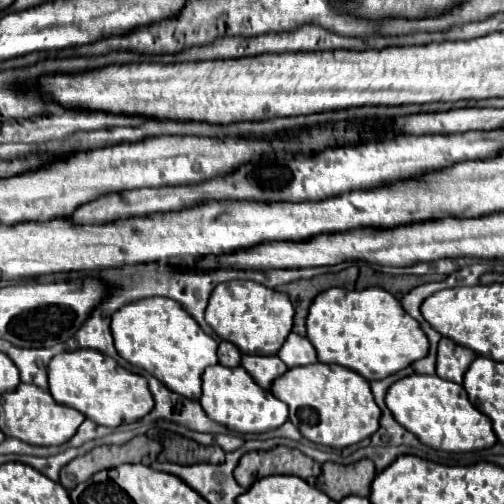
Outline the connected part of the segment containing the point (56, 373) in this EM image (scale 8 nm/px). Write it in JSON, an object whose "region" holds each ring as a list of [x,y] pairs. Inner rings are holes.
{"region":[[[74,350],[58,354],[50,362],[48,382],[50,394],[56,398],[56,402],[72,406],[80,410],[88,420],[108,428],[132,424],[144,418],[154,406],[146,378],[122,368],[114,358],[104,356],[98,350]]]}

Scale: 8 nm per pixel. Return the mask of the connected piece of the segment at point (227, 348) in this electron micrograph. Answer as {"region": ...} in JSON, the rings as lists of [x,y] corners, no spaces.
{"region":[[[220,342],[218,358],[220,358],[220,364],[224,364],[228,368],[234,368],[234,366],[240,366],[242,352],[232,342]]]}

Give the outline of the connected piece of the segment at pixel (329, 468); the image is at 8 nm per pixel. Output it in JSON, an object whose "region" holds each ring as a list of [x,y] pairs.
{"region":[[[368,458],[358,460],[352,466],[330,462],[322,466],[322,474],[318,476],[318,488],[336,502],[350,494],[370,496],[370,482],[374,480],[374,476],[374,464]]]}

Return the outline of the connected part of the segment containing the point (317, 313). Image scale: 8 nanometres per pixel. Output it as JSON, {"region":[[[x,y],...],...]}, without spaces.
{"region":[[[328,288],[320,292],[310,306],[306,328],[320,362],[346,366],[368,382],[382,380],[428,354],[428,338],[420,324],[384,288],[350,292],[344,288]]]}

